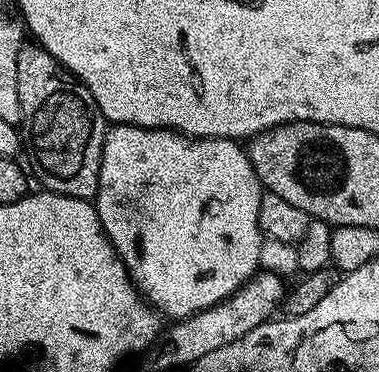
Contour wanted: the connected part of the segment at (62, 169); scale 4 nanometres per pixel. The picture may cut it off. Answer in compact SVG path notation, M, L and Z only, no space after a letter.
M26 44L19 51L19 107L21 124L19 132L24 148L29 149L33 161L37 164L37 177L50 193L68 197L96 198L99 185L99 167L103 155L107 122L101 115L101 108L95 103L91 91L82 81L78 81L64 65L41 48L40 44Z

